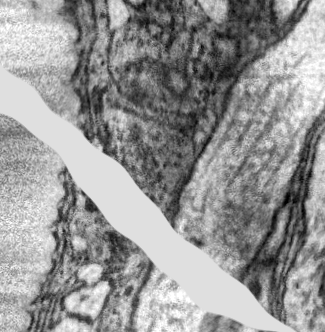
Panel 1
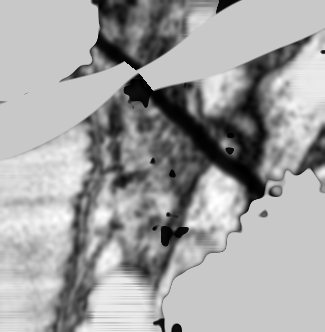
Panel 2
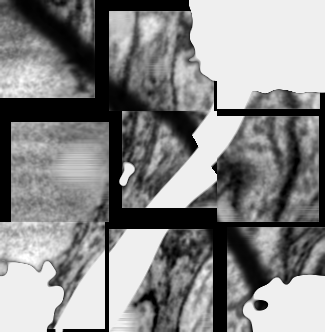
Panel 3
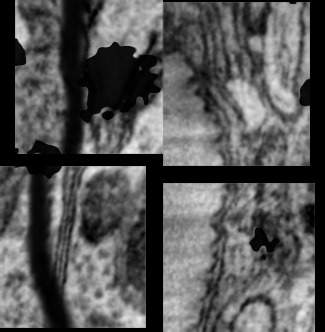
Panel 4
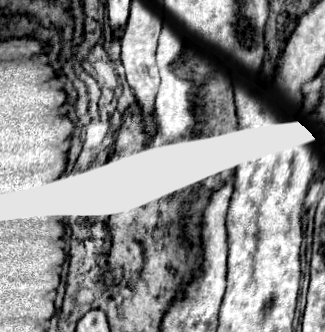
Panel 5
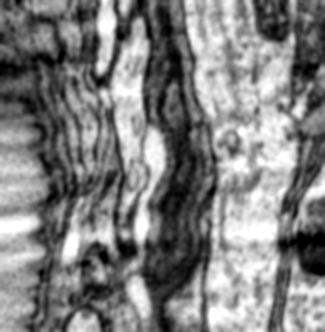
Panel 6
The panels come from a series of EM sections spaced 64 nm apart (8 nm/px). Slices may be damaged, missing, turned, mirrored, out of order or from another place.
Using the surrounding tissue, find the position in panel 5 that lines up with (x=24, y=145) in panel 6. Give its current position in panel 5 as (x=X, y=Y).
(x=33, y=107)

